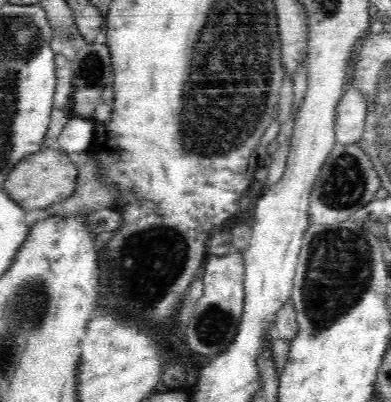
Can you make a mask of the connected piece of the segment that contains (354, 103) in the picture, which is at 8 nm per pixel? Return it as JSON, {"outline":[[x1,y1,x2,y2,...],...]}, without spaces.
{"outline":[[350,87,335,107,336,144,358,144,364,135,366,117,367,101,364,101,363,92]]}

